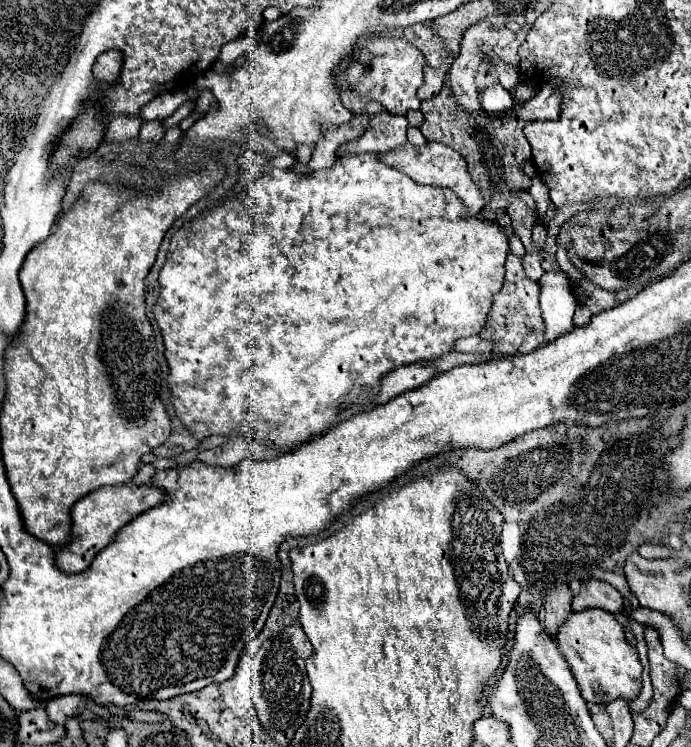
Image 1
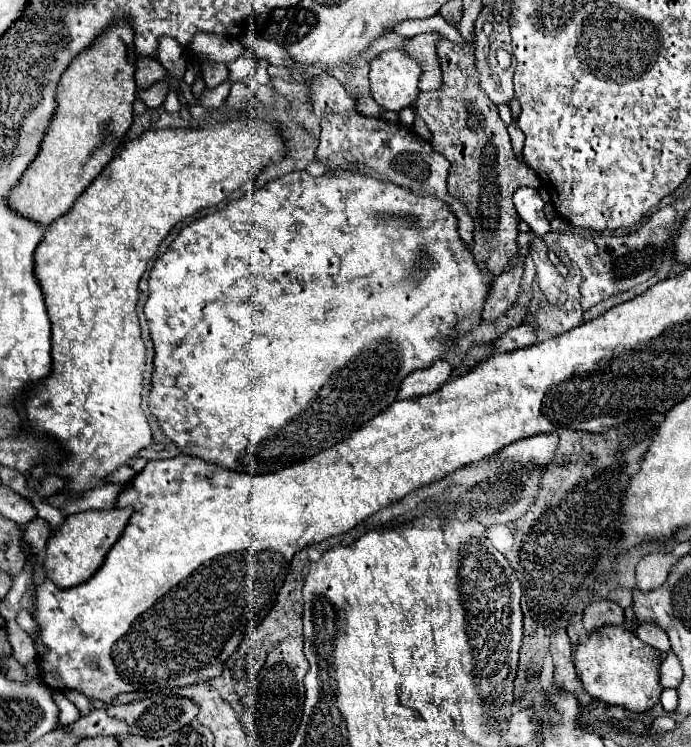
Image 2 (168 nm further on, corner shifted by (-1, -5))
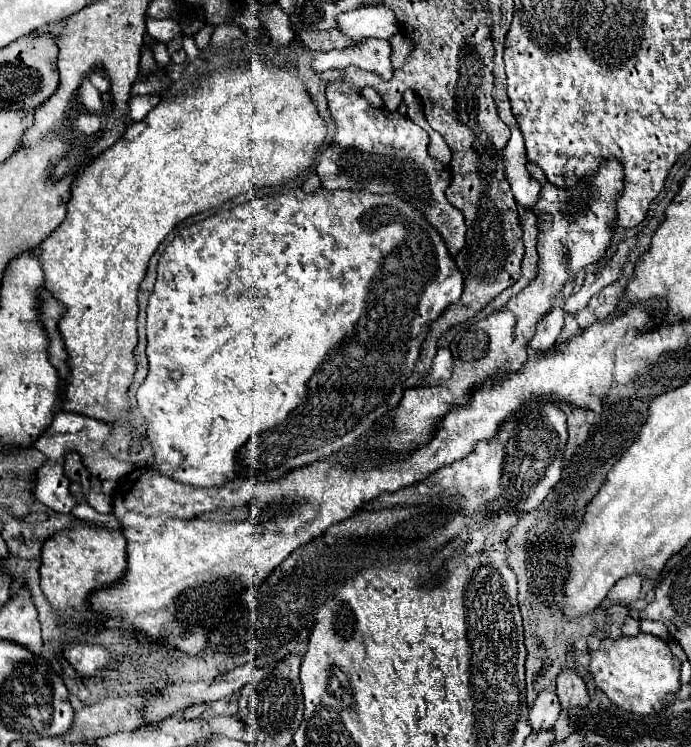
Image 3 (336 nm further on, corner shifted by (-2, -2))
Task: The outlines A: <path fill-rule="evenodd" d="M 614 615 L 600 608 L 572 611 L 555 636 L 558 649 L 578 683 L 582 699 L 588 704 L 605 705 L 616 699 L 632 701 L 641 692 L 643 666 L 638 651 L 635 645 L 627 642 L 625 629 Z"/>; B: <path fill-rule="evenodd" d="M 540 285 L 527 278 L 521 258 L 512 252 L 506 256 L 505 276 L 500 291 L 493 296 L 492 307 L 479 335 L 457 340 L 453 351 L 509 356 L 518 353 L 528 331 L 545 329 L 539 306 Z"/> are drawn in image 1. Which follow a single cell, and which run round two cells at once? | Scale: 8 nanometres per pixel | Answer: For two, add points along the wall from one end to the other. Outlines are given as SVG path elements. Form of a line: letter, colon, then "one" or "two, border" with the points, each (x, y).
A: one
B: two, border (479, 334), (492, 343), (493, 352)

